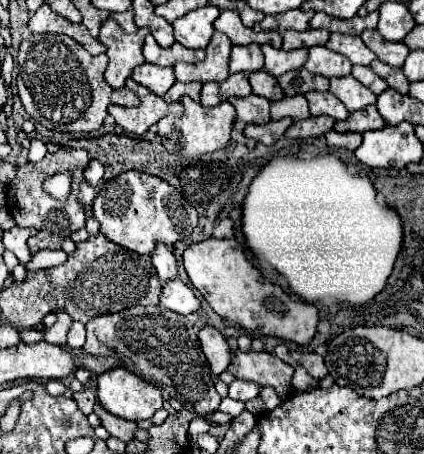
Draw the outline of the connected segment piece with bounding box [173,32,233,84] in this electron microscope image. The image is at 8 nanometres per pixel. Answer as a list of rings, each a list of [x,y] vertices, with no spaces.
[[[215,32],[211,38],[211,44],[207,46],[207,58],[203,62],[197,64],[183,64],[177,62],[173,66],[175,76],[179,82],[223,82],[229,76],[229,56],[231,56],[231,40],[221,34]]]

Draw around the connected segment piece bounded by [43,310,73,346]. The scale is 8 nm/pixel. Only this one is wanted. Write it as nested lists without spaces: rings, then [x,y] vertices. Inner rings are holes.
[[[58,310],[55,312],[57,321],[51,328],[43,328],[43,336],[49,344],[61,344],[65,346],[67,344],[67,332],[73,324],[73,318],[65,312],[65,310]]]

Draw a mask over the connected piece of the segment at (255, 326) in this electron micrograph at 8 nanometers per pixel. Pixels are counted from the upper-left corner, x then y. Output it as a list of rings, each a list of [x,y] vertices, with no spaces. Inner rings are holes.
[[[209,238],[191,244],[183,252],[183,266],[193,282],[193,286],[203,294],[209,306],[221,318],[239,324],[255,336],[277,336],[305,346],[313,340],[319,324],[317,308],[303,300],[293,300],[281,286],[271,284],[263,274],[247,260],[245,246],[237,238]],[[269,304],[269,308],[267,308]]]

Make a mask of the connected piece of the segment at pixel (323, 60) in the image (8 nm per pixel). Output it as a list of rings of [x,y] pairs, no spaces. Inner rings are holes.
[[[325,46],[309,48],[309,60],[305,62],[305,70],[327,76],[327,78],[347,76],[347,74],[351,74],[351,66],[353,64],[343,54],[331,52]]]

